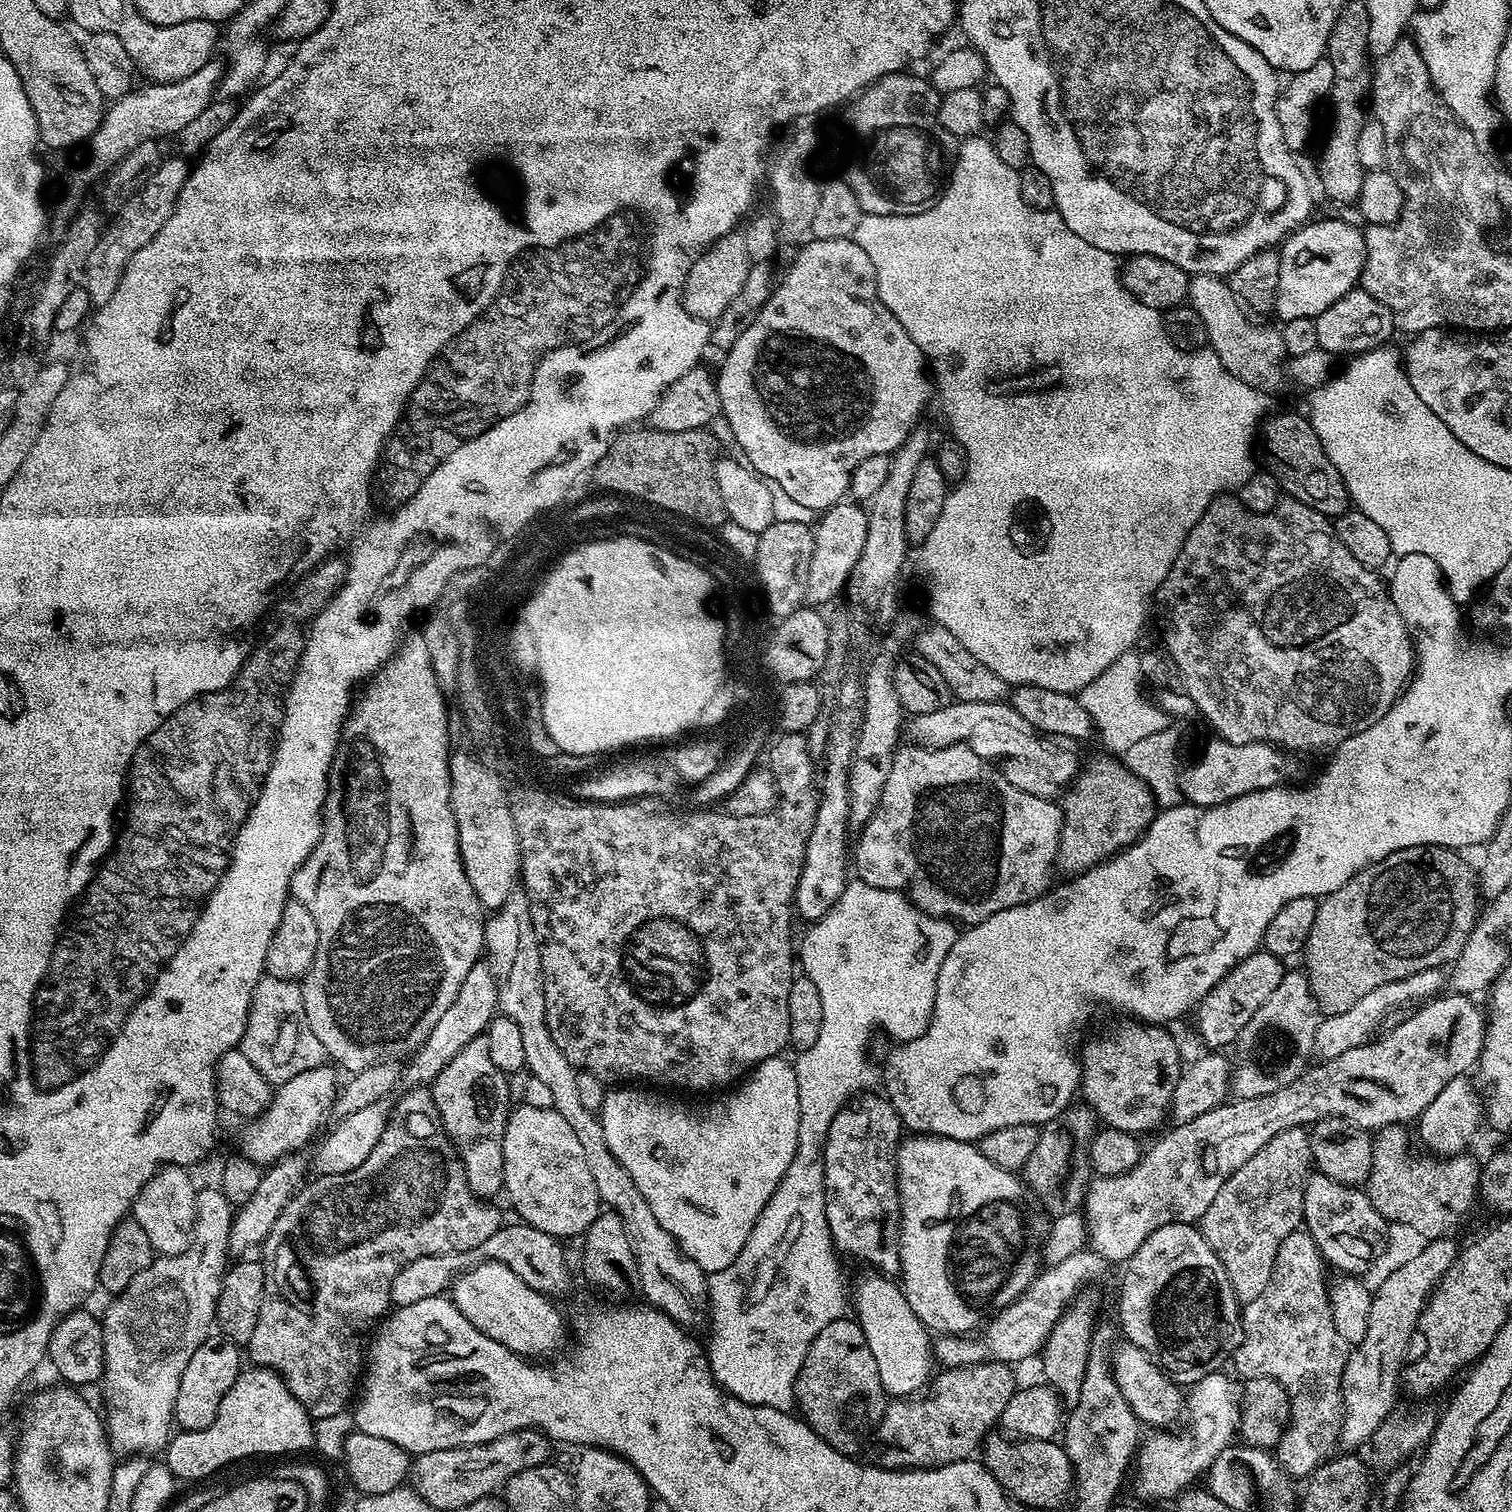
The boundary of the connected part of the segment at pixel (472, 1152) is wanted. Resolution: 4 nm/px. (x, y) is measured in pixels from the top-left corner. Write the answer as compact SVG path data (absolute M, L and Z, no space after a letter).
M487 1035L474 1038L446 1062L446 1066L436 1075L430 1085L432 1101L440 1115L440 1124L448 1133L448 1138L456 1150L472 1193L481 1198L496 1198L504 1187L504 1135L508 1125L510 1101L508 1098L508 1076L494 1066L490 1059L490 1042Z

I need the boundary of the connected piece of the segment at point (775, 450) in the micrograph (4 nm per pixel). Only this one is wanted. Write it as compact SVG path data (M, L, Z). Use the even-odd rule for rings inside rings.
M812 238L804 246L805 248L793 258L792 265L785 270L784 277L781 280L779 277L766 306L762 306L758 318L754 318L754 322L746 329L746 334L742 334L742 338L738 338L738 342L734 342L734 346L730 346L723 353L724 361L721 362L720 372L718 371L716 376L716 389L720 395L723 419L727 420L733 432L735 447L738 446L744 451L743 459L752 471L769 482L777 483L799 505L808 506L812 512L820 514L848 496L850 478L858 462L866 462L866 458L874 454L889 455L895 452L898 446L902 446L902 442L906 442L913 428L917 427L919 420L916 419L923 414L928 399L931 396L933 399L934 384L930 379L922 350L918 350L914 338L910 338L910 334L902 330L902 322L898 322L898 318L890 314L878 294L874 262L870 262L870 254L866 254L866 250L862 250L862 246L858 246L852 238Z

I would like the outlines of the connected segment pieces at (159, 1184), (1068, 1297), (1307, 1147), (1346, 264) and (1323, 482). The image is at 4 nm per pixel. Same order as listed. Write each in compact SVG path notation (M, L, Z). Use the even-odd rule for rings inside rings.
M179 1164L163 1165L142 1186L139 1196L132 1204L131 1219L142 1226L142 1230L150 1237L153 1253L162 1256L177 1256L188 1248L192 1238L192 1227L196 1221L196 1193L198 1184L192 1181L187 1167Z
M1091 1250L1075 1252L1070 1254L1070 1258L1062 1258L1062 1262L1047 1265L1037 1273L1032 1285L1013 1304L995 1313L983 1325L979 1335L937 1335L934 1340L935 1363L944 1368L959 1368L966 1364L985 1362L1016 1366L1024 1356L1024 1336L1028 1336L1030 1347L1036 1350L1043 1349L1060 1315L1073 1300L1077 1299L1081 1291L1079 1288L1091 1280L1098 1279L1103 1274L1104 1267L1106 1267L1104 1257Z
M1304 1128L1282 1130L1246 1162L1218 1190L1206 1214L1198 1221L1200 1232L1210 1242L1218 1262L1234 1286L1241 1305L1254 1302L1274 1270L1278 1246L1286 1234L1297 1231L1304 1218L1304 1184L1313 1171L1312 1137Z
M1315 220L1297 228L1278 248L1280 265L1274 312L1284 322L1320 316L1326 306L1334 306L1342 294L1360 283L1366 262L1363 231L1344 220Z
M1274 412L1262 424L1264 460L1268 463L1265 464L1267 471L1272 472L1274 478L1278 478L1281 493L1318 510L1323 516L1329 518L1343 516L1350 508L1346 482L1342 482L1338 466L1330 462L1312 421L1301 413L1299 416L1296 412Z

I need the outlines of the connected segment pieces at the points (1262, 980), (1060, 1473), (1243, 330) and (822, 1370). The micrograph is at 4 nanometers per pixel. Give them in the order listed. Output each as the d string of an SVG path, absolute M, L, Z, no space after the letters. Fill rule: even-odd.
M1263 950L1247 956L1238 966L1234 966L1206 994L1206 998L1201 1000L1195 1009L1196 1028L1200 1031L1200 1040L1208 1050L1224 1050L1227 1044L1237 1043L1240 1032L1258 1014L1262 1002L1274 994L1278 987L1278 982L1284 977L1286 968L1282 966L1281 957L1270 954Z
M989 1435L985 1439L982 1445L982 1463L1011 1499L1025 1509L1060 1508L1064 1503L1069 1503L1070 1493L1074 1488L1074 1477L1072 1463L1063 1443L1055 1439L1029 1440L996 1435Z
M1193 275L1188 281L1187 303L1202 318L1208 335L1207 347L1215 352L1225 373L1269 394L1275 394L1286 384L1286 353L1281 329L1255 324L1252 321L1255 319L1232 292L1227 279Z
M852 1318L830 1322L806 1350L802 1368L796 1375L795 1407L805 1424L812 1427L838 1454L855 1457L860 1448L860 1427L864 1420L878 1422L884 1417L886 1393L878 1378L874 1354Z

